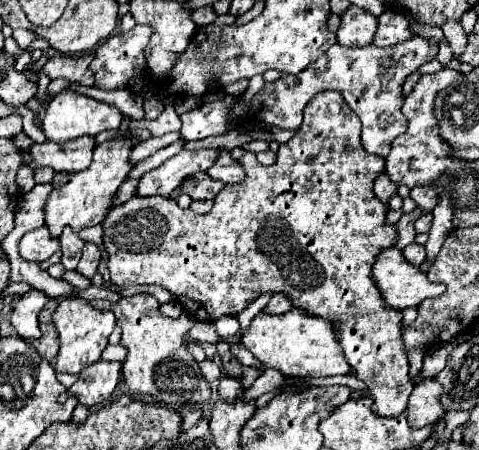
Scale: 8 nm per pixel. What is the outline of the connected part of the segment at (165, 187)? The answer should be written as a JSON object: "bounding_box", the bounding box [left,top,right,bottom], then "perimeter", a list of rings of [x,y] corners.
{"bounding_box":[136,149,222,197],"perimeter":[[[196,149],[196,151],[180,151],[160,167],[142,175],[138,183],[136,195],[150,197],[150,195],[174,195],[180,181],[196,171],[208,171],[222,149]]]}

